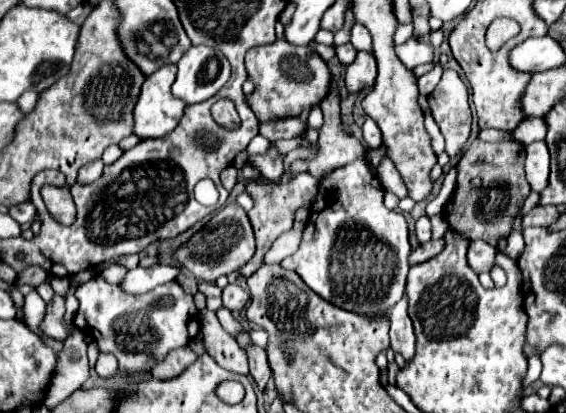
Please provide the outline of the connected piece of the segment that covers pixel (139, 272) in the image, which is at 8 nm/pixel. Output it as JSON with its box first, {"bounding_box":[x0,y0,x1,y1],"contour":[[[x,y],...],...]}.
{"bounding_box":[119,265,179,295],"contour":[[[153,265],[153,267],[135,267],[129,269],[127,275],[121,279],[119,287],[127,295],[143,295],[155,289],[157,285],[163,285],[167,281],[173,281],[179,275],[179,267],[171,265]]]}

